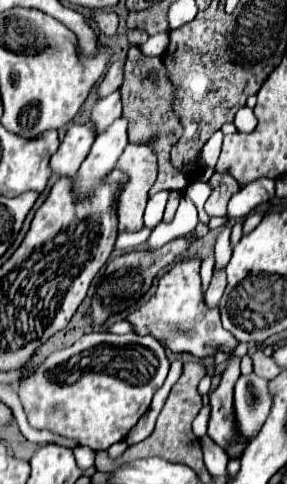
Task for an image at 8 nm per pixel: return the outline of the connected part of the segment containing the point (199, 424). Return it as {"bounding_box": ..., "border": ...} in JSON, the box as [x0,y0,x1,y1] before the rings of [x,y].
{"bounding_box":[193,406,209,438],"border":[[[209,406],[201,408],[201,412],[197,414],[197,418],[193,420],[193,434],[197,438],[203,438],[207,434],[207,420],[209,420]]]}

